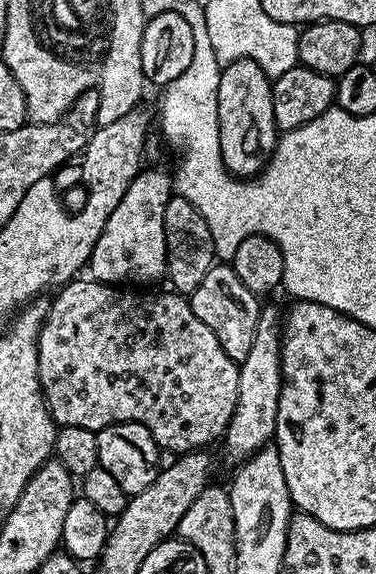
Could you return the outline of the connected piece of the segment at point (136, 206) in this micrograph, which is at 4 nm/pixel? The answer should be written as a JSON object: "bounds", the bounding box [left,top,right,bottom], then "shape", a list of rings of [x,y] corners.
{"bounds":[89,168,173,287],"shape":[[[144,168],[129,183],[125,195],[121,195],[121,203],[113,207],[109,219],[105,223],[105,231],[97,239],[91,252],[89,262],[90,276],[102,281],[104,285],[123,287],[130,283],[135,287],[143,287],[146,281],[162,278],[167,272],[167,252],[165,251],[165,207],[173,195],[173,177],[163,169]]]}

